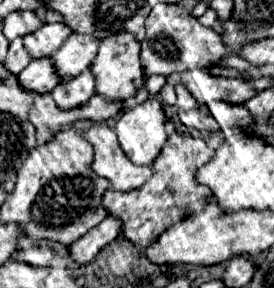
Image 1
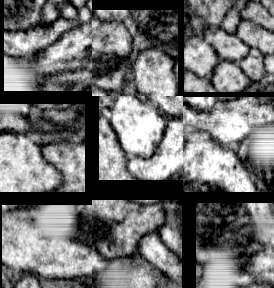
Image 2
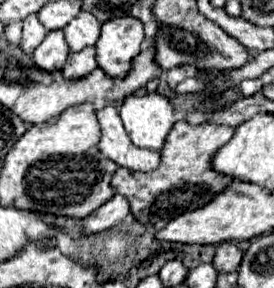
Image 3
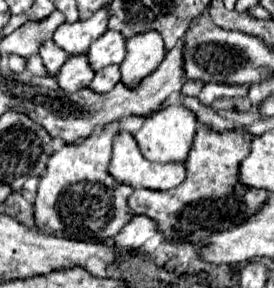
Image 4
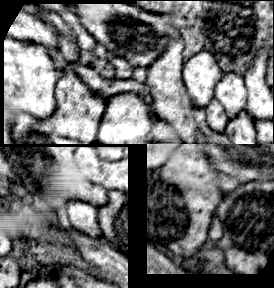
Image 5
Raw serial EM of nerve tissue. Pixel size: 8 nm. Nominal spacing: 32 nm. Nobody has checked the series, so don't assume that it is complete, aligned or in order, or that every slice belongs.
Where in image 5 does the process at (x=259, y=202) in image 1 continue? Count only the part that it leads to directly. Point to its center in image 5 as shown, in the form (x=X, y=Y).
(x=17, y=77)

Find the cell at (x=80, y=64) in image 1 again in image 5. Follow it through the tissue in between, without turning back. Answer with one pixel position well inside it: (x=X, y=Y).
(x=230, y=91)

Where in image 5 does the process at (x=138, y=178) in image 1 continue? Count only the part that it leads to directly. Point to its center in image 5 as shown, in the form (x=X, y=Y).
(x=152, y=151)

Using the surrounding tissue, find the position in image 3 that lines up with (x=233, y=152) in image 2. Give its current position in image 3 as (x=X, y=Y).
(x=30, y=130)

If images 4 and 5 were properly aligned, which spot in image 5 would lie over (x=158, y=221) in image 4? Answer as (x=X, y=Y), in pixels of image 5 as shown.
(x=72, y=203)

